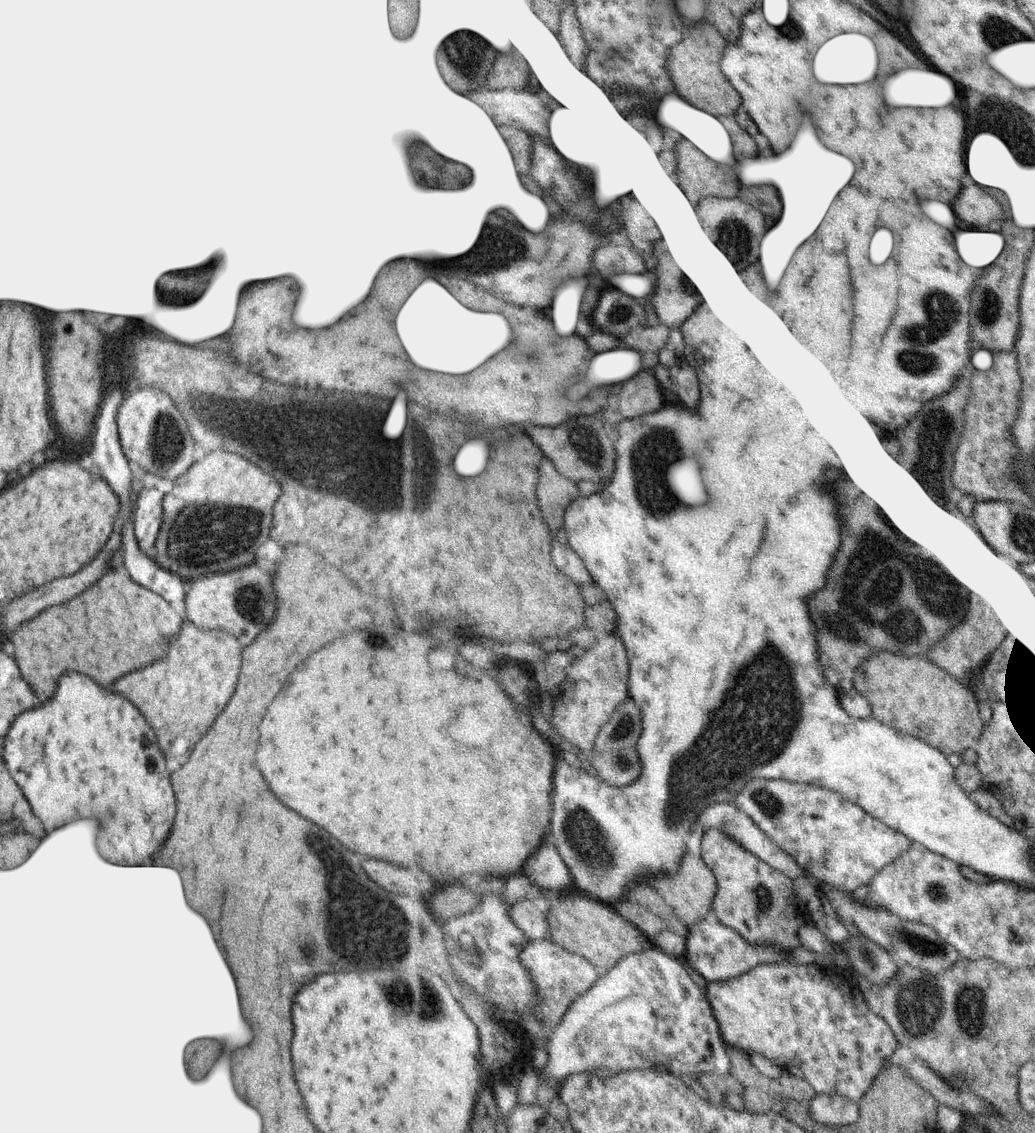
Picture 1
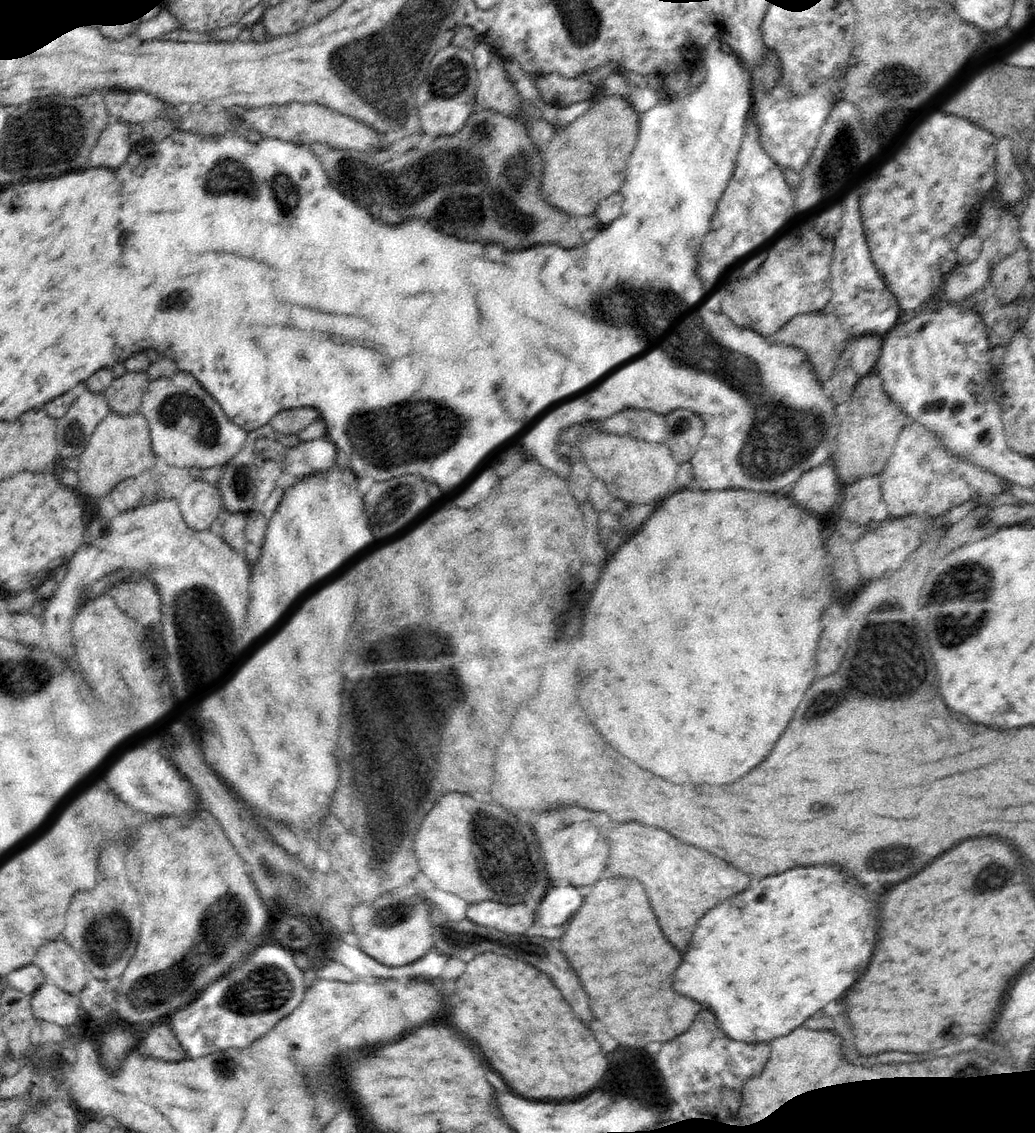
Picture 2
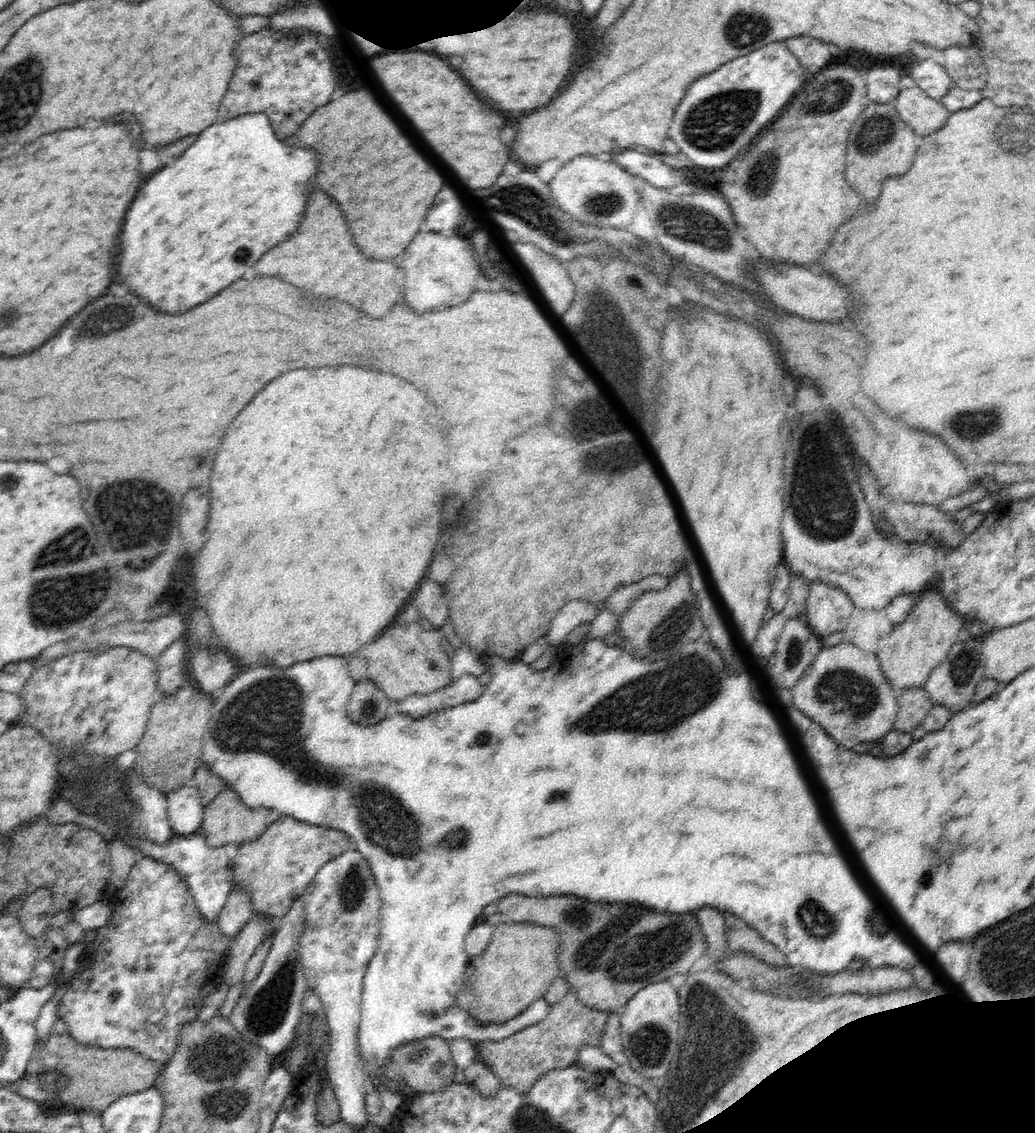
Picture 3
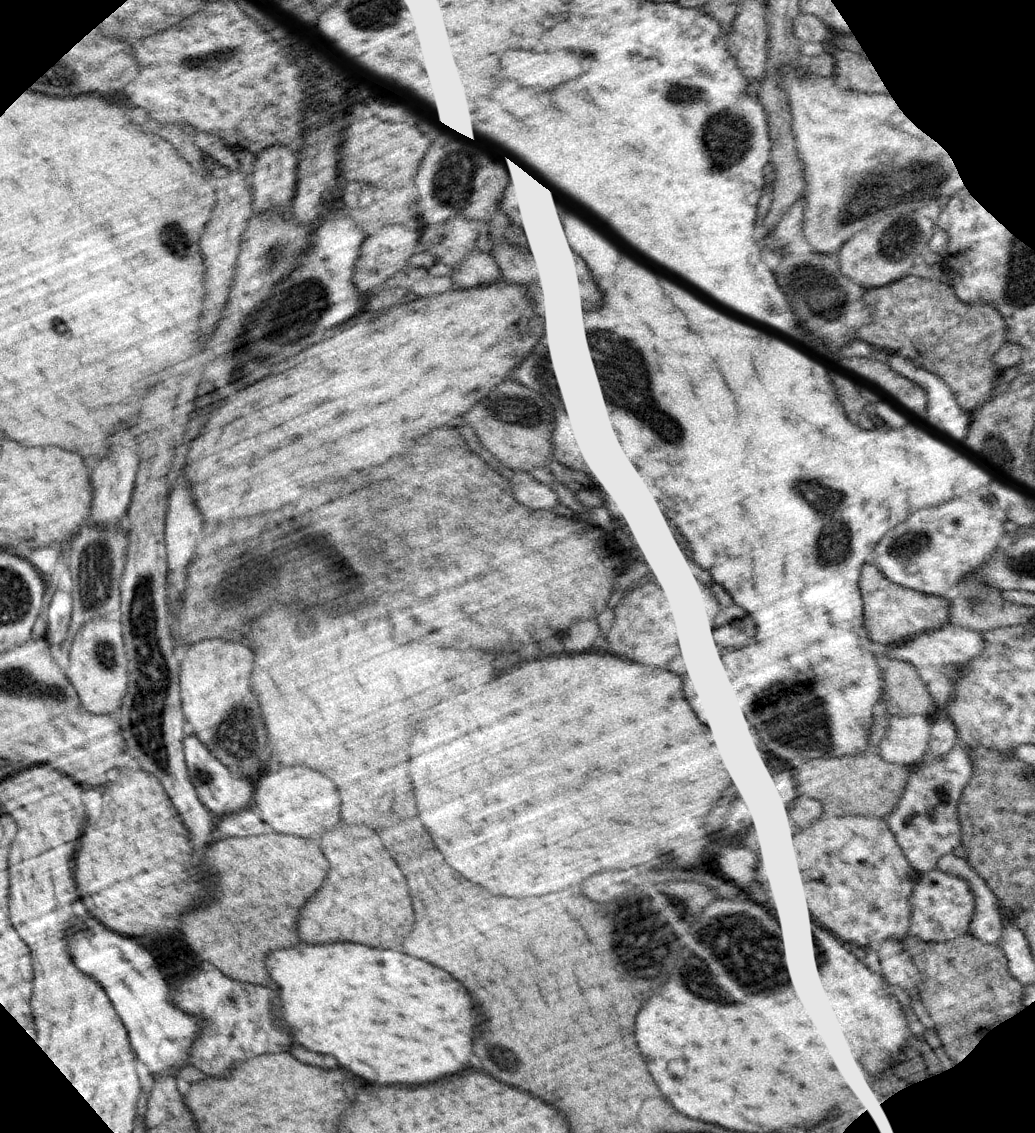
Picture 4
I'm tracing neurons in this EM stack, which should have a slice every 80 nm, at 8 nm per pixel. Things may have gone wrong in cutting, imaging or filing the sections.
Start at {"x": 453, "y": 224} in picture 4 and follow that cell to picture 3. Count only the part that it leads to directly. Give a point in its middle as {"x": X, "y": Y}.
{"x": 797, "y": 648}

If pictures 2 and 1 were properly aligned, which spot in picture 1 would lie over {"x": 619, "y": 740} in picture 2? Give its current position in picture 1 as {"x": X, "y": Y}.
{"x": 315, "y": 662}

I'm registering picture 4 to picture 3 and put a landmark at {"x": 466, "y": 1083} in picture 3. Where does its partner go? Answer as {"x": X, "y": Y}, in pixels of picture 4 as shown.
{"x": 1006, "y": 384}

